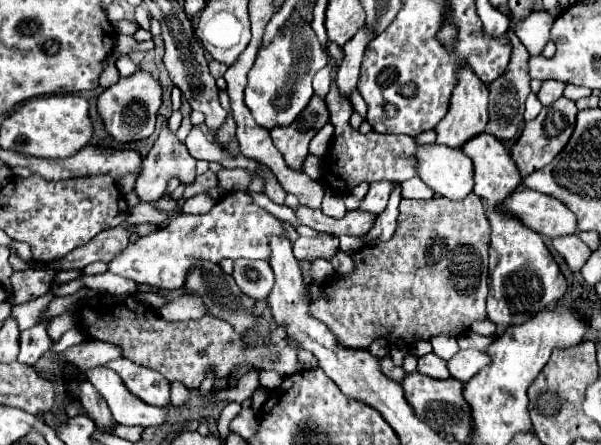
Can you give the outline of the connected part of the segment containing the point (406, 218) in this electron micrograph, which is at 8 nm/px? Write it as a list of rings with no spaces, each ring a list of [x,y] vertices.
[[[473,193],[459,203],[445,197],[433,197],[427,201],[401,199],[399,211],[393,239],[377,247],[365,245],[353,255],[355,271],[351,275],[339,275],[333,283],[323,285],[323,295],[311,303],[311,315],[327,323],[327,327],[337,335],[337,341],[345,347],[367,347],[379,337],[385,337],[389,343],[403,337],[407,345],[419,339],[429,341],[439,333],[457,337],[473,321],[485,319],[487,251],[491,229],[483,201]]]

